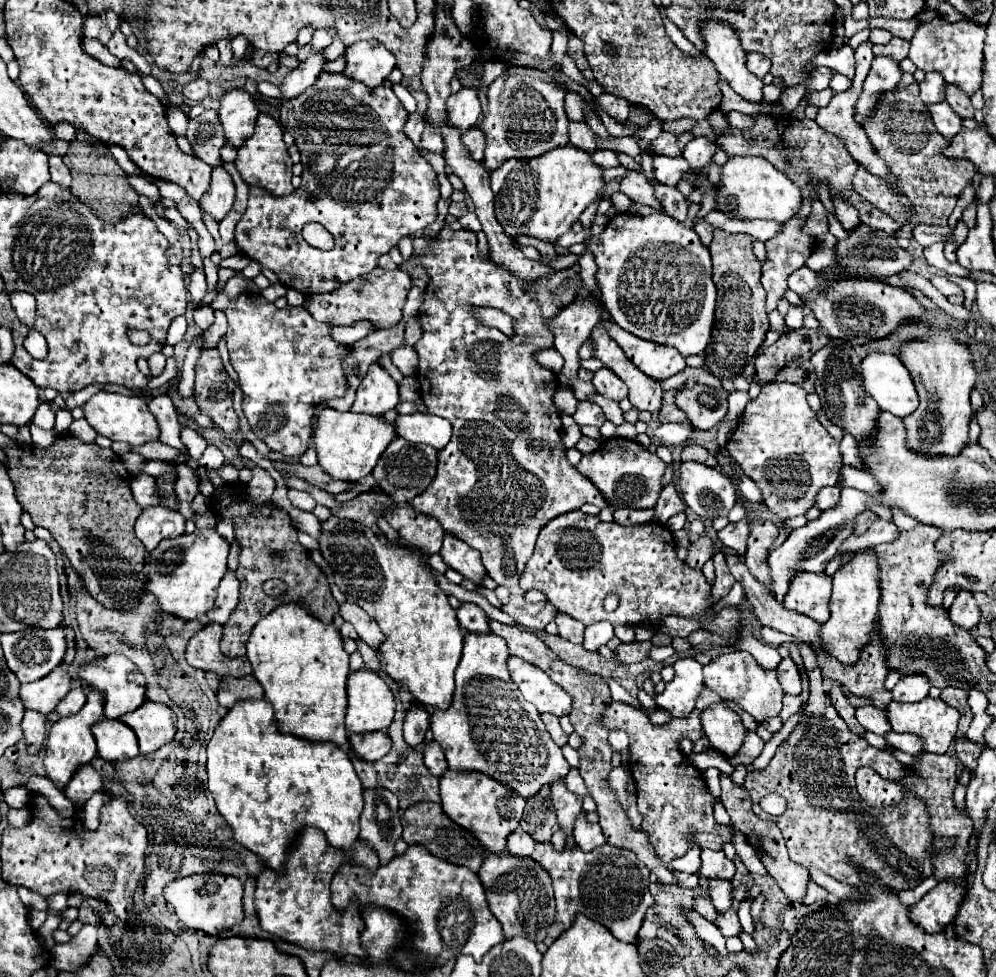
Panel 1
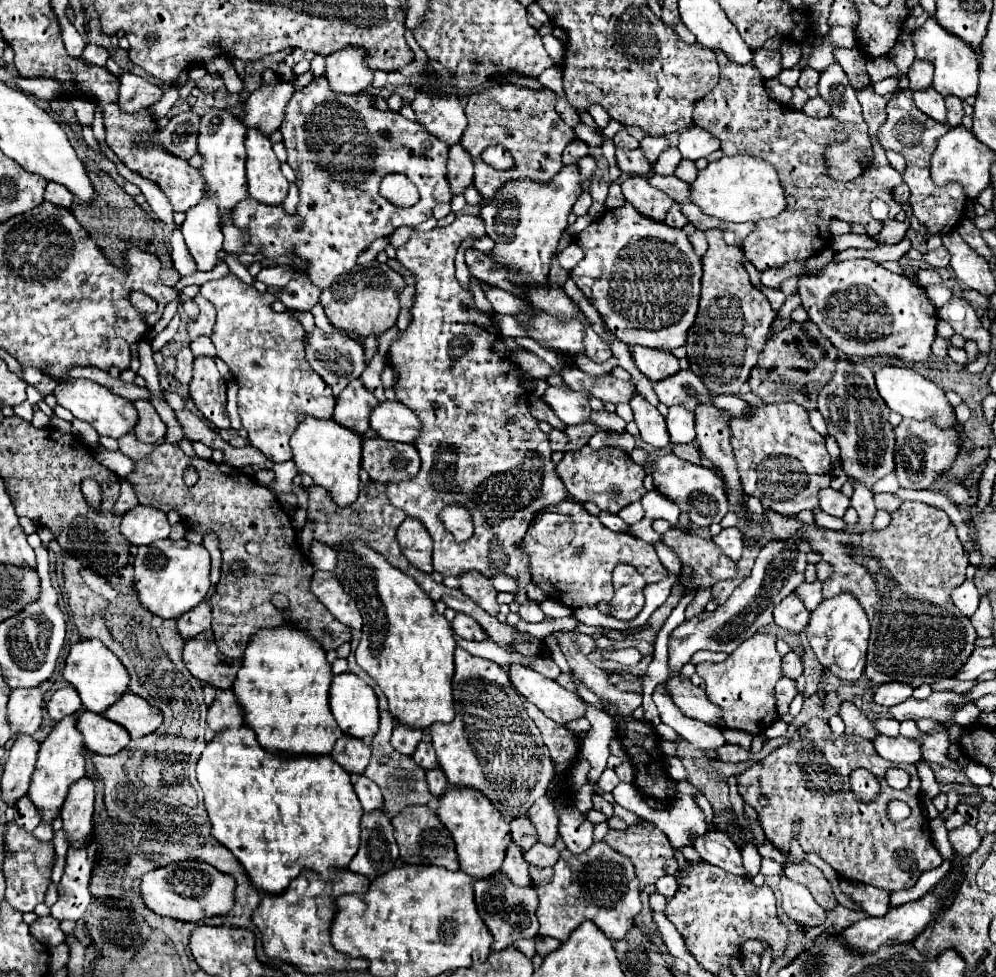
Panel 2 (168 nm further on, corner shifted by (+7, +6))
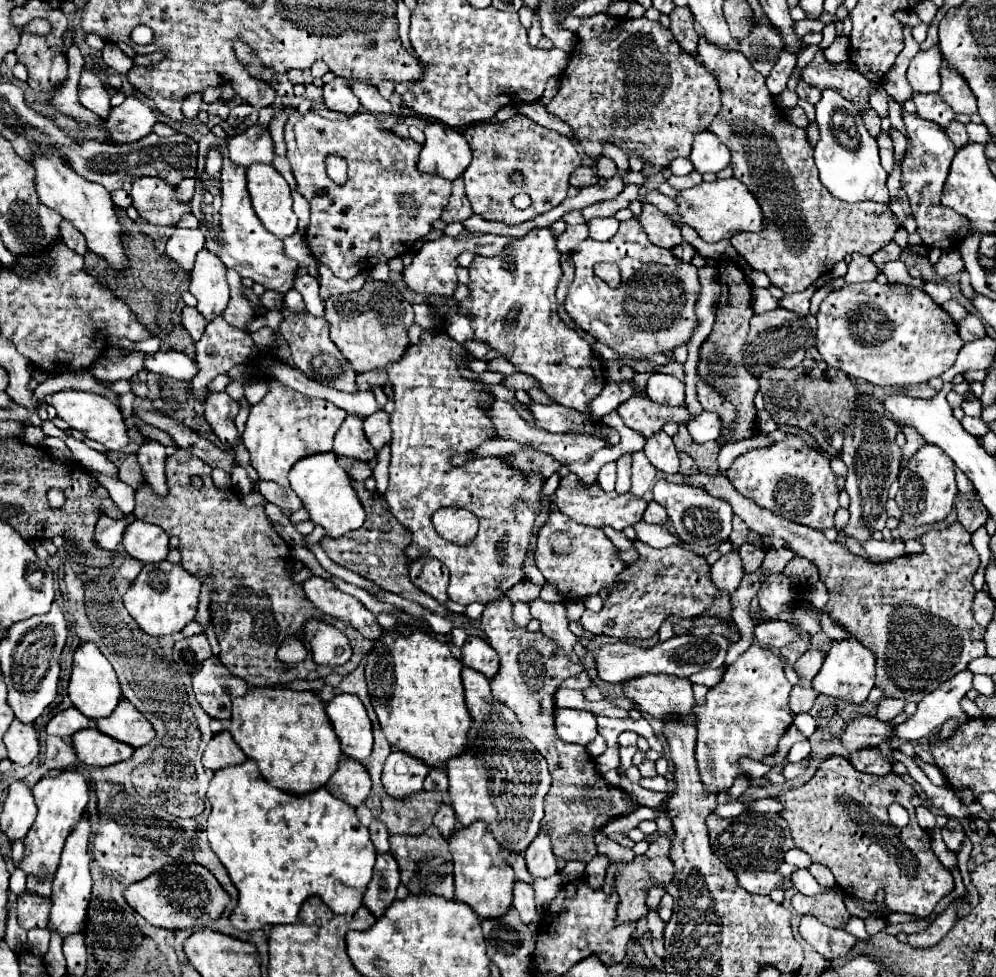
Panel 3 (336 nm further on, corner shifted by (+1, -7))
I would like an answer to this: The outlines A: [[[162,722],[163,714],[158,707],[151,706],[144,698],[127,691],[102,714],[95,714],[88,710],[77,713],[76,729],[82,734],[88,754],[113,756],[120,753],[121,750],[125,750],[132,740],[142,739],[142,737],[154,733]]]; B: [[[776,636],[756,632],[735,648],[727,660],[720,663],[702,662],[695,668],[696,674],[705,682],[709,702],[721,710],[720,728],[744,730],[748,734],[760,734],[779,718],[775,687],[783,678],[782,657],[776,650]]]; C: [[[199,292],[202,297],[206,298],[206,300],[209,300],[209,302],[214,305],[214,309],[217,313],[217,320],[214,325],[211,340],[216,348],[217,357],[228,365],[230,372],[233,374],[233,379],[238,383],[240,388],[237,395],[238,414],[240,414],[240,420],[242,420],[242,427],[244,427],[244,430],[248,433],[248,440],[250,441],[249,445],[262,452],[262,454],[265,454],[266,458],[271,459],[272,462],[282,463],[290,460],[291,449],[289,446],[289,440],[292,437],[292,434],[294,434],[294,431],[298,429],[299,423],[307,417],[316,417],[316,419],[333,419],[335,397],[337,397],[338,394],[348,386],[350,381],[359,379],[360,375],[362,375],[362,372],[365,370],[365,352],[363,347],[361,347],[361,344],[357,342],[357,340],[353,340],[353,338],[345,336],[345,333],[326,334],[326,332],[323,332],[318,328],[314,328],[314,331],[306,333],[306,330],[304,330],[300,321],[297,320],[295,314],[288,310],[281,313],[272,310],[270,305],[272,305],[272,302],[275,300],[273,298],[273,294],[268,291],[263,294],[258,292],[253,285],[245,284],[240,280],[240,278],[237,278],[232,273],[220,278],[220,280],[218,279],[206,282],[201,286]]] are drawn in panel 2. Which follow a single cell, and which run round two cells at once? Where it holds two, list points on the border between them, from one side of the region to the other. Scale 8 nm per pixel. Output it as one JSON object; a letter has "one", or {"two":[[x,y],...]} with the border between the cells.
{"A":{"two":[[101,715],[118,723],[132,739]]},"B":"one","C":{"two":[[307,333],[304,338],[304,357],[309,366],[327,384],[334,397]]}}

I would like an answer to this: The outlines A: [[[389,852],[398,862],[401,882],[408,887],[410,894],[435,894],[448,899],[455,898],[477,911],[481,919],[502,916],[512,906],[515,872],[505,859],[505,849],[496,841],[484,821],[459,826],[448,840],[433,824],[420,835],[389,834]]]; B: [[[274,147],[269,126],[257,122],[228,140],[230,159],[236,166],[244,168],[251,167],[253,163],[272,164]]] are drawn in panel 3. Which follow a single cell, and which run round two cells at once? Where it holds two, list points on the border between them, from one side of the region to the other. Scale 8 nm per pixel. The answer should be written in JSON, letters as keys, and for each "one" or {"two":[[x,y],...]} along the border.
{"A":{"two":[[448,840],[449,853],[453,864],[454,897]]},"B":"one"}

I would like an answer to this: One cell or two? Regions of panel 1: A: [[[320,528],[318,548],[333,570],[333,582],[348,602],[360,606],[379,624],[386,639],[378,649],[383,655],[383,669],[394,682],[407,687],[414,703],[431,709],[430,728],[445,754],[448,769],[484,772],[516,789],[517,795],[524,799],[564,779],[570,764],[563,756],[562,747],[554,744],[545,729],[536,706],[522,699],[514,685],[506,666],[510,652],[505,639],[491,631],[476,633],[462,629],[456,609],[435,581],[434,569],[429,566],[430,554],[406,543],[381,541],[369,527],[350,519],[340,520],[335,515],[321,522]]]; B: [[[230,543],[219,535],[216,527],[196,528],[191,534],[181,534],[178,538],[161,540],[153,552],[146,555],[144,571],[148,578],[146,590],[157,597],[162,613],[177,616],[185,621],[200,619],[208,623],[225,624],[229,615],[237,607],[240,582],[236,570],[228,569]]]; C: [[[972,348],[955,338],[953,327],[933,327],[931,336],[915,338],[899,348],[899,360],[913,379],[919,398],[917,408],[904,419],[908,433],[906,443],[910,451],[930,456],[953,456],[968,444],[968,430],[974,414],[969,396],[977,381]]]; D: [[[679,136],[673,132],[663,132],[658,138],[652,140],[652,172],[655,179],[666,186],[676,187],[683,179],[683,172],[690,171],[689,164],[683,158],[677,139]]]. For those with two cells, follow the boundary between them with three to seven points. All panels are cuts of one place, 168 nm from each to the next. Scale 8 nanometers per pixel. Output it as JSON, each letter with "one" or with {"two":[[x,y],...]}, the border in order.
{"A":{"two":[[465,632],[460,658],[454,672],[455,684],[450,703],[444,709],[431,709]]},"B":{"two":[[228,569],[223,574],[217,587],[213,607],[204,618]]},"C":"one","D":{"two":[[653,155],[667,155],[681,155]]}}

